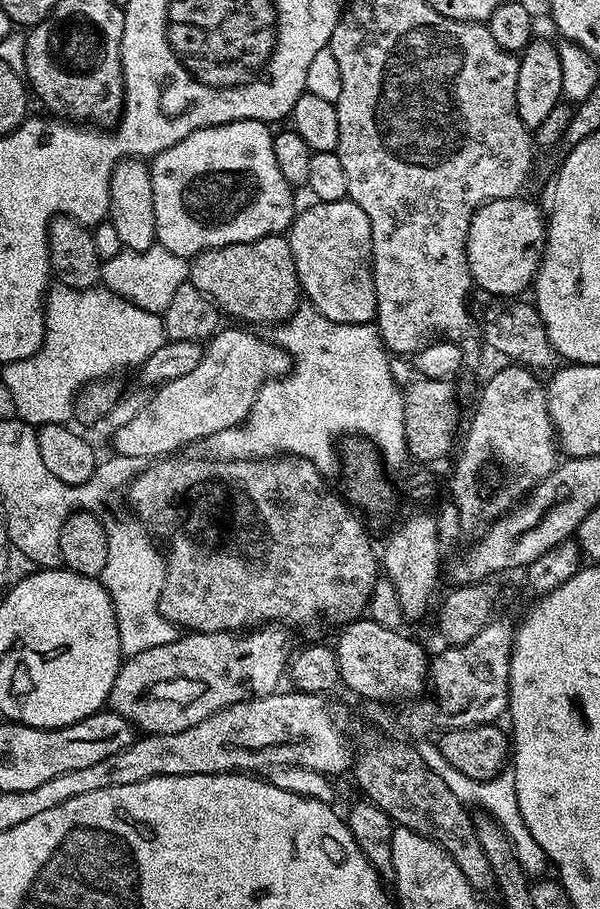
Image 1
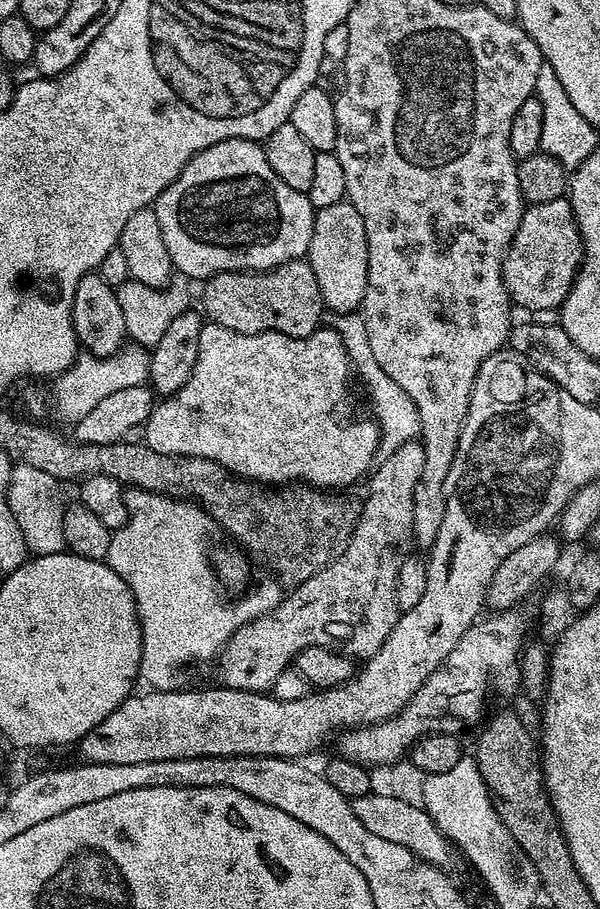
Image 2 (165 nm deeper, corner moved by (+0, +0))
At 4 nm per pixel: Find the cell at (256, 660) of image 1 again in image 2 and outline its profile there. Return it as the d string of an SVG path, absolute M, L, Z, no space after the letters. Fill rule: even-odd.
M419 439L407 440L402 446L398 446L398 450L391 452L390 456L391 458L384 458L384 461L381 459L371 473L368 496L363 497L361 516L346 552L336 561L325 565L308 581L291 589L276 608L262 614L257 620L244 624L224 643L224 649L218 657L219 683L223 687L267 693L274 686L274 678L278 678L278 674L282 674L282 670L295 661L296 655L303 648L322 646L342 652L345 656L367 658L379 650L382 642L386 642L401 613L396 602L396 583L403 560L414 548L414 486L418 486L418 478L422 478L422 466L426 463L424 446ZM396 460L405 460L408 468L400 468Z

